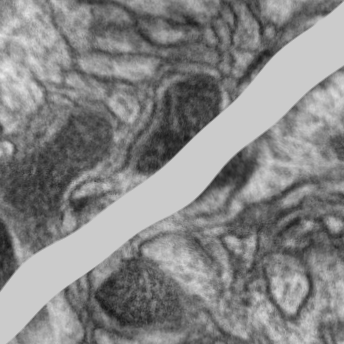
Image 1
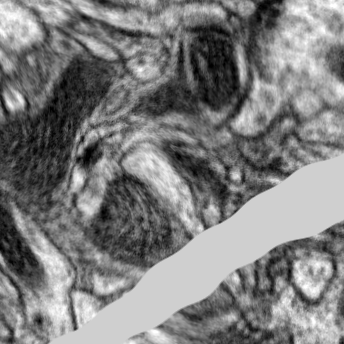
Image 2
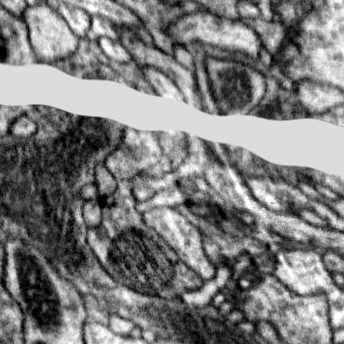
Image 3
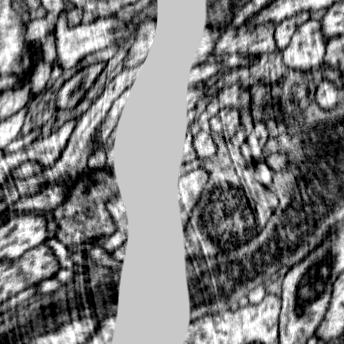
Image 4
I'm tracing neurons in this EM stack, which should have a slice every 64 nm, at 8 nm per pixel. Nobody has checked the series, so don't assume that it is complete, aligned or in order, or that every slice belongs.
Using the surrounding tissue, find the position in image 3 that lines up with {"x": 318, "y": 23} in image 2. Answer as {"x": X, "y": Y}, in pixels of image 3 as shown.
{"x": 335, "y": 41}

